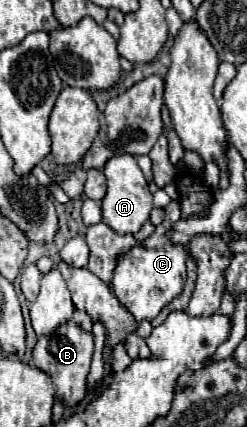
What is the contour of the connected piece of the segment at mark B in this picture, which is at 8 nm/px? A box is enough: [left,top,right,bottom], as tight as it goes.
[32,324,94,406]

